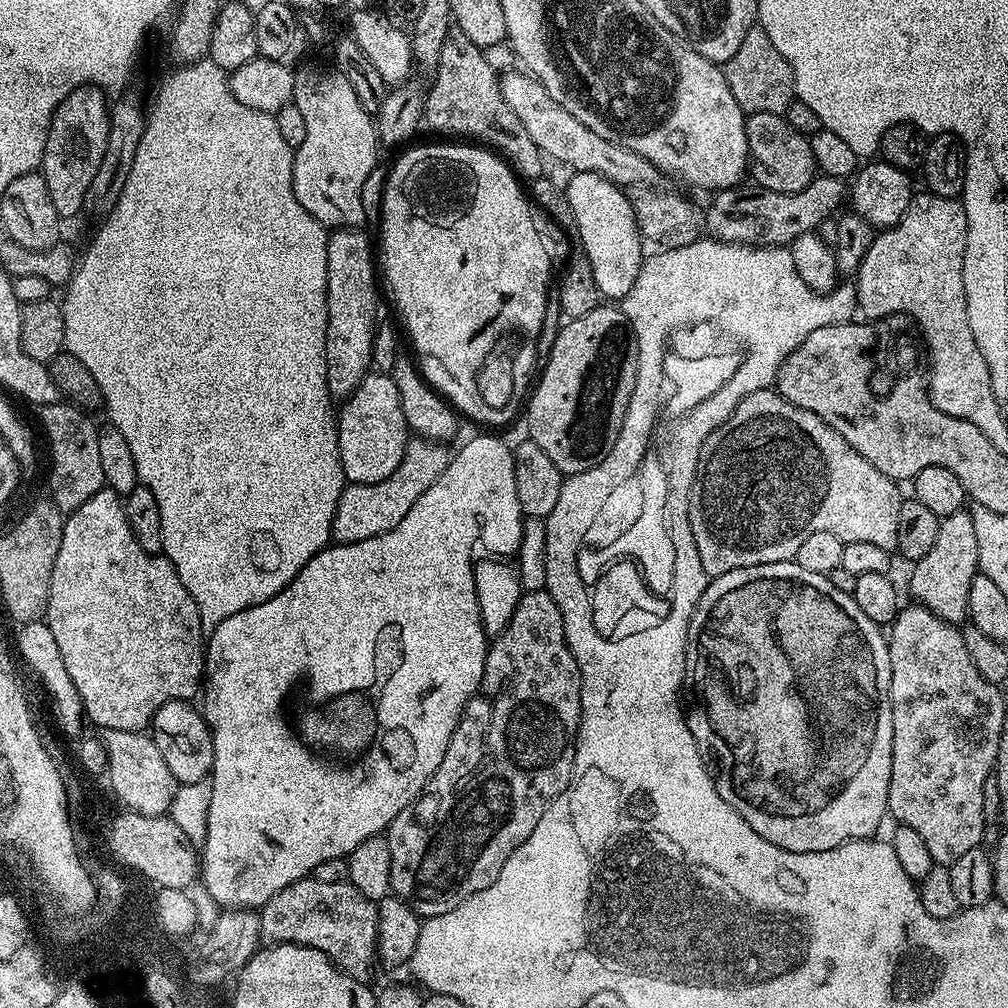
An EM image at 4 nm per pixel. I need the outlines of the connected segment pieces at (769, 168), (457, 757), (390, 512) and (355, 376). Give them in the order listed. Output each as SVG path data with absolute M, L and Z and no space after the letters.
M751 113L745 119L746 142L750 161L750 176L761 188L771 192L801 192L810 186L818 175L812 141L803 136L781 114Z
M546 591L524 592L521 595L518 606L514 610L514 618L502 630L500 635L495 637L488 645L488 657L484 663L484 677L478 686L478 690L468 699L454 734L450 738L450 746L446 746L446 754L442 754L442 762L438 770L426 782L420 797L406 810L402 810L392 819L392 823L386 829L388 845L390 846L390 886L391 895L410 898L412 909L422 918L446 914L454 910L466 898L478 894L478 890L486 890L502 874L502 866L506 866L506 858L534 834L534 826L538 826L538 818L542 818L544 811L550 806L550 802L572 780L572 767L574 766L574 754L576 753L576 731L580 729L580 667L574 658L574 654L568 648L564 623L562 622L562 610L558 610L558 602L550 598Z
M412 438L408 441L408 449L404 452L402 462L390 478L386 478L377 484L349 483L342 490L342 498L338 498L338 510L334 514L332 523L332 540L338 544L353 544L362 542L371 536L386 534L386 530L394 530L406 514L410 514L410 506L442 478L442 470L446 470L450 459L443 443Z
M342 228L333 231L328 238L328 325L326 326L326 382L328 393L334 398L347 398L356 387L364 381L373 367L372 347L375 342L375 332L380 312L380 296L376 293L376 280L378 284L378 264L372 261L374 244L368 241L364 230L356 228Z

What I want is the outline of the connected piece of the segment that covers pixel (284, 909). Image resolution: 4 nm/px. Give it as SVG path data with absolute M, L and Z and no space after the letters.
M305 878L278 890L270 902L259 909L260 934L269 945L297 944L326 954L350 978L367 981L372 963L377 963L377 901L358 894L350 883L320 882Z

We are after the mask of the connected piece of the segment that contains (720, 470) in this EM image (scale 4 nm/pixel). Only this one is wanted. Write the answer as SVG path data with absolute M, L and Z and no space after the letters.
M763 388L754 394L750 394L742 403L730 414L722 426L718 426L706 438L706 442L700 451L698 466L696 467L696 477L692 483L692 492L688 495L688 513L690 514L690 526L694 534L694 546L698 546L698 558L702 562L702 570L710 578L715 578L726 574L730 570L738 570L746 566L758 566L759 564L773 564L783 560L792 560L795 557L798 546L810 538L810 534L834 534L834 538L850 542L874 542L874 546L882 546L890 553L896 552L898 546L898 510L902 503L902 495L898 489L897 481L891 480L886 474L878 470L878 466L870 466L842 434L835 432L818 414L810 414L810 410L802 410L786 398L782 398L779 392L772 388Z

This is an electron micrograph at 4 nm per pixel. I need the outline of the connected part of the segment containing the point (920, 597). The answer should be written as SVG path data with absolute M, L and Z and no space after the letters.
M961 510L943 517L934 547L911 565L912 577L908 580L911 599L946 623L963 625L968 615L970 582L978 575L979 566L978 537L974 534L971 511Z

